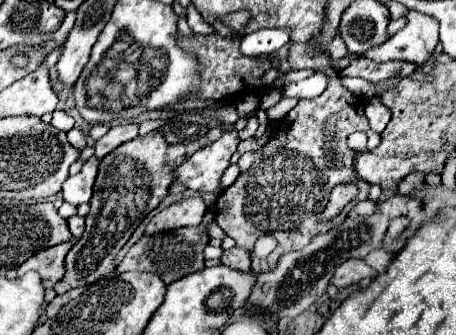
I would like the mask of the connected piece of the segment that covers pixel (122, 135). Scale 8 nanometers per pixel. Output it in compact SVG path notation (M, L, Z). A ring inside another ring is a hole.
M123 123L123 125L111 127L111 131L97 141L95 157L103 159L103 155L107 155L109 151L117 149L125 141L131 141L133 137L139 137L139 123Z

